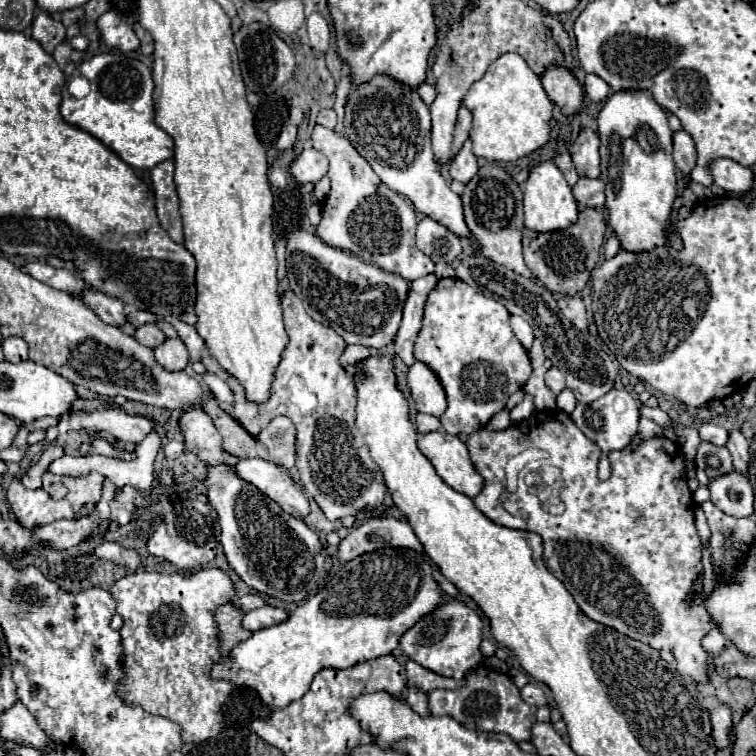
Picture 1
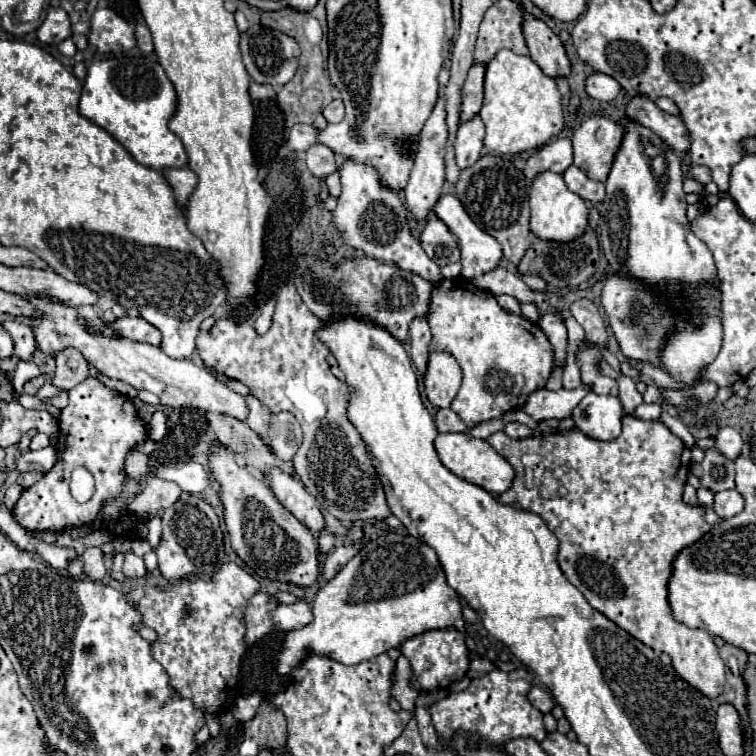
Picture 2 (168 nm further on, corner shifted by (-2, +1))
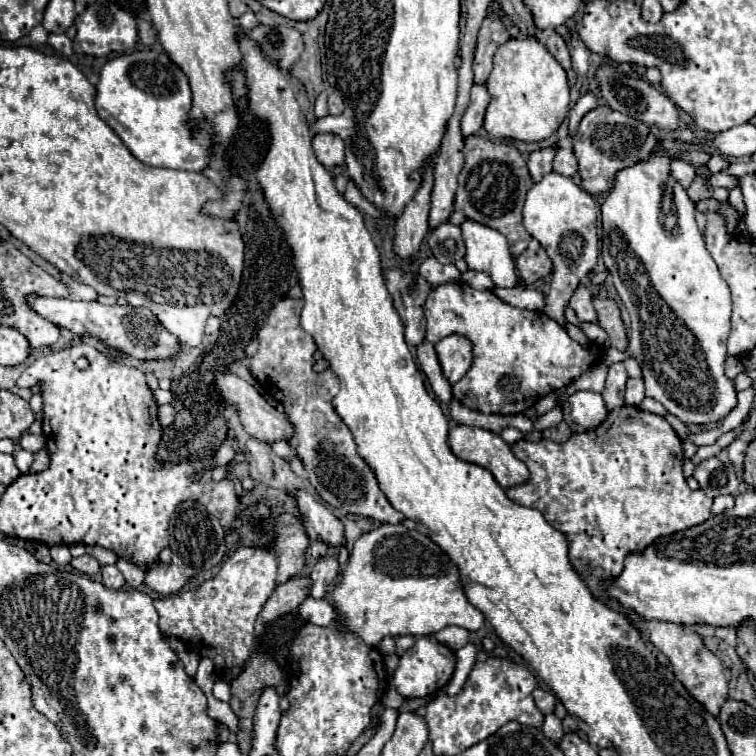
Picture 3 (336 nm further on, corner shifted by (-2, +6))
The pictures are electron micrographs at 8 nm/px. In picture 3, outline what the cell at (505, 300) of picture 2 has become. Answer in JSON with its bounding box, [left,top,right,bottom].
[462,270,494,290]

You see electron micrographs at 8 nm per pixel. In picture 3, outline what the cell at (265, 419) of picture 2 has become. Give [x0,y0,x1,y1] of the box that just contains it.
[270,442,296,460]

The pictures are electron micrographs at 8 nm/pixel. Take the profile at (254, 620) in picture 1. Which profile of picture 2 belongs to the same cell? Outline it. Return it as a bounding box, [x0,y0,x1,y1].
[272,601,312,631]

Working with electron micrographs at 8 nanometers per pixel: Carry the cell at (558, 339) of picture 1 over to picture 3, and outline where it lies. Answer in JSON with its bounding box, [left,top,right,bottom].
[602,362,626,410]

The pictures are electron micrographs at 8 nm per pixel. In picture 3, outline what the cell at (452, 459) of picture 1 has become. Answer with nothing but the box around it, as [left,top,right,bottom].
[450,424,530,490]

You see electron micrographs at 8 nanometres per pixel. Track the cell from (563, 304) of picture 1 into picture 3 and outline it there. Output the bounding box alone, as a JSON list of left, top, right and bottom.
[594,298,628,352]

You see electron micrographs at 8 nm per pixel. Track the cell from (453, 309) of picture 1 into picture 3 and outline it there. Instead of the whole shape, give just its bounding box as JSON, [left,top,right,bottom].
[424,280,604,414]

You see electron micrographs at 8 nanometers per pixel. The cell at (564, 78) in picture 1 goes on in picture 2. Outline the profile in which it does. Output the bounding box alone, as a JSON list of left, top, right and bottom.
[524,13,572,79]

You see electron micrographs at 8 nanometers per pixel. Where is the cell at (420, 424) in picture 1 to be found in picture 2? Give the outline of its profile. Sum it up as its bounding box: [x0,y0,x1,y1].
[434,409,468,433]

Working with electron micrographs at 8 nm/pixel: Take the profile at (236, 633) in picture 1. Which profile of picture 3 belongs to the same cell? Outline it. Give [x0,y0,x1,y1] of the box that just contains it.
[258,576,312,622]

